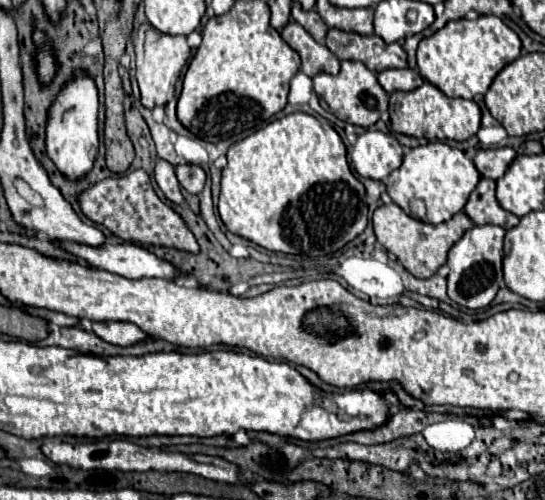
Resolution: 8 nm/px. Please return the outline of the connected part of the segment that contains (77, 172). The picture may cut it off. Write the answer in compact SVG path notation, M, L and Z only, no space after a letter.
M76 72L74 80L58 94L50 108L46 126L46 152L62 176L68 180L82 180L92 170L98 156L98 90L92 78Z

